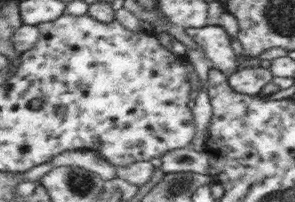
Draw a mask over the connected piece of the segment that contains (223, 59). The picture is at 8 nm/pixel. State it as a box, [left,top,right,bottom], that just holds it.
[186,25,240,77]

